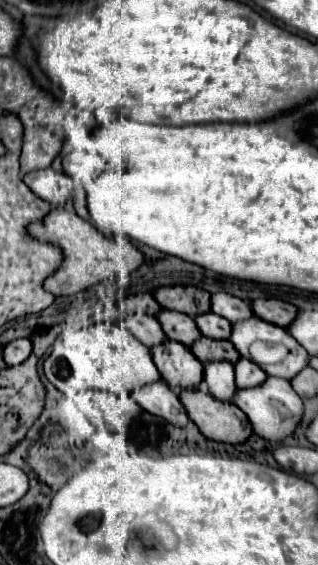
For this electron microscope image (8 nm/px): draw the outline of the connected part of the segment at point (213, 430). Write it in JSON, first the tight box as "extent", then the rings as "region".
{"extent":[180,388,252,444],"region":[[[184,388],[180,390],[180,402],[184,404],[188,418],[210,440],[238,444],[244,442],[252,432],[252,426],[240,408],[236,408],[232,402],[214,398],[206,390]]]}

